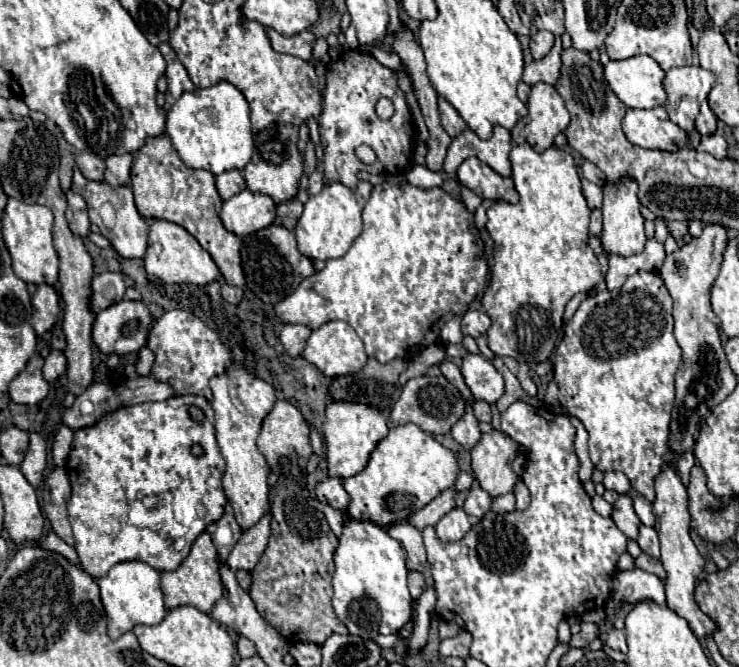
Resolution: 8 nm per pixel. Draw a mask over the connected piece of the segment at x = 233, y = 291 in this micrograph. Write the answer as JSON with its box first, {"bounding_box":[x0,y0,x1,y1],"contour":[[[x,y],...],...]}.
{"bounding_box":[221,282,243,306],"contour":[[[221,282],[221,296],[223,296],[225,302],[237,306],[243,300],[243,288],[233,286],[233,284],[227,284],[227,282]]]}

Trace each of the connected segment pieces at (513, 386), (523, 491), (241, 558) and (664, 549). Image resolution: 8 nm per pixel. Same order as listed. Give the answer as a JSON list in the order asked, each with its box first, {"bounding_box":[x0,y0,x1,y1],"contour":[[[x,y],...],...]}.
[{"bounding_box":[491,357,529,414],"contour":[[[496,357],[491,360],[491,364],[497,368],[497,372],[503,376],[503,380],[505,380],[505,394],[501,396],[501,400],[497,402],[497,408],[499,408],[499,412],[503,414],[505,410],[507,410],[507,406],[509,404],[513,404],[513,402],[517,402],[517,400],[523,400],[523,402],[529,402],[529,396],[521,390],[521,386],[519,386],[519,380],[515,378],[515,374],[503,364],[503,360],[501,357]]]},{"bounding_box":[513,478,531,510],"contour":[[[519,478],[519,482],[515,484],[513,494],[515,494],[515,498],[517,498],[517,510],[525,510],[525,508],[529,506],[531,496],[529,496],[529,490],[527,490],[527,486],[523,484],[523,480],[521,480],[521,478]]]},{"bounding_box":[227,514,269,572],"contour":[[[269,514],[263,516],[253,528],[241,534],[239,542],[231,550],[227,564],[233,572],[237,570],[253,570],[255,564],[259,562],[261,554],[267,548],[267,538],[269,538]]]},{"bounding_box":[653,460,715,636],"contour":[[[667,460],[659,472],[659,476],[655,478],[655,492],[657,498],[653,502],[653,512],[657,516],[655,522],[655,530],[659,534],[659,542],[661,542],[661,562],[667,570],[667,578],[665,578],[665,590],[667,590],[667,606],[671,610],[675,610],[681,618],[685,618],[691,626],[691,630],[697,636],[705,636],[705,634],[713,634],[715,624],[713,620],[703,614],[693,598],[693,588],[697,582],[697,576],[703,570],[703,558],[697,552],[691,536],[689,536],[689,510],[687,510],[687,488],[679,476],[679,470],[675,466],[675,470],[671,470],[671,466],[667,466]]]}]

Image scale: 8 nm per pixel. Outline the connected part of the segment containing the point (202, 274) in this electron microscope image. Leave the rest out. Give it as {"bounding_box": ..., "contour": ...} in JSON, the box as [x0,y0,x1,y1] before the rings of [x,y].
{"bounding_box":[143,220,221,286],"contour":[[[153,220],[149,232],[149,248],[143,258],[147,274],[163,280],[163,282],[175,282],[175,284],[195,284],[195,286],[207,286],[221,278],[221,272],[217,264],[213,262],[211,254],[201,248],[201,244],[181,226],[165,220]]]}

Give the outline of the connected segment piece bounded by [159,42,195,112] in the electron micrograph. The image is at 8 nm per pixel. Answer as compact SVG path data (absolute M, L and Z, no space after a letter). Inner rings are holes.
M169 42L159 44L159 50L161 50L161 54L165 56L165 62L167 62L165 76L167 76L167 84L169 84L169 86L167 86L167 92L165 92L167 100L165 100L163 110L169 112L171 106L181 98L181 94L187 92L187 90L195 90L195 86L193 86L187 70L183 68L183 64L177 60L175 50L169 46Z

